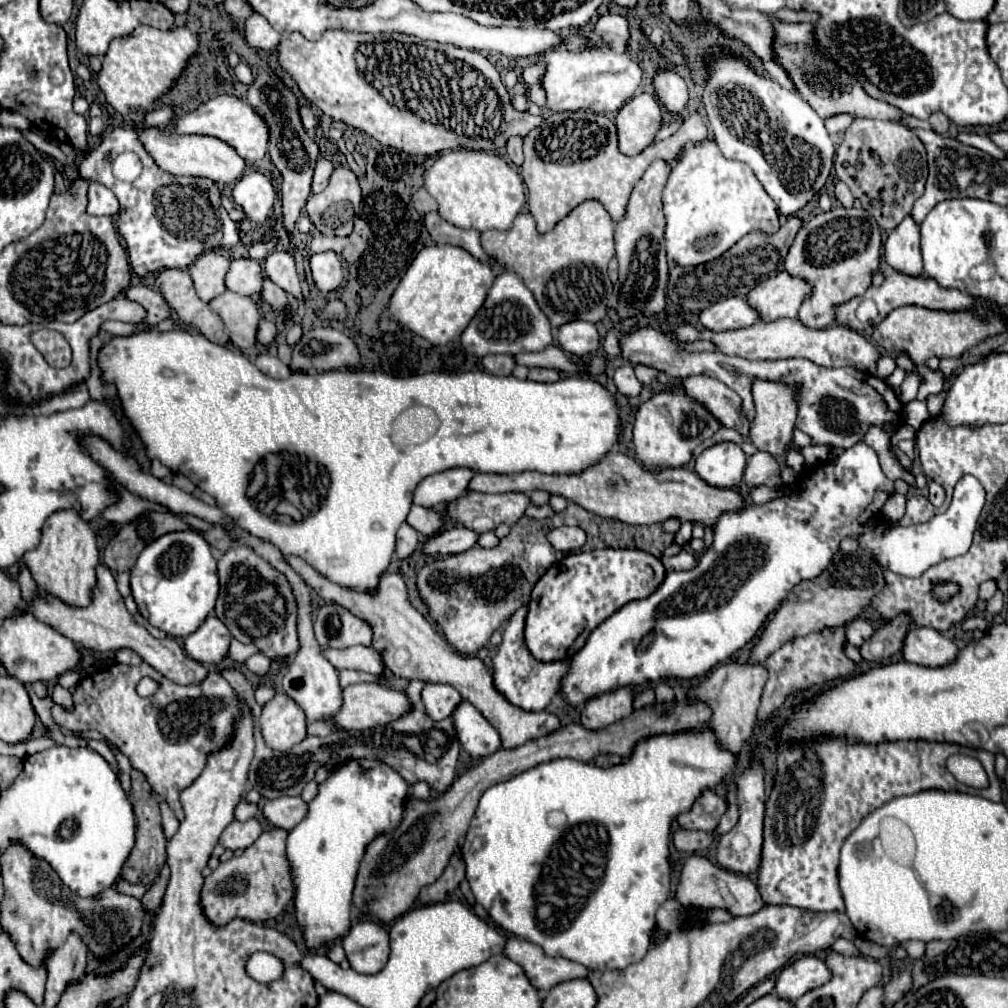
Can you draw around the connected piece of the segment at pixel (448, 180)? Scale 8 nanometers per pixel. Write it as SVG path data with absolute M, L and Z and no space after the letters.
M449 150L441 154L425 174L425 188L439 204L439 216L457 228L507 230L525 206L521 176L497 154L483 150Z

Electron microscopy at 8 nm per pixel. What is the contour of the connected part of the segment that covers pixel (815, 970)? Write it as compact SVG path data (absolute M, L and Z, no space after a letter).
M803 956L801 960L785 966L775 978L775 994L781 1000L795 1002L807 990L825 984L831 978L829 968L815 956Z

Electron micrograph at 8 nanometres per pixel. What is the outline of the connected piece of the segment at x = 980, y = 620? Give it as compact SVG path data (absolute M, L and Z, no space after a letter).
M969 616L961 622L961 628L965 632L973 632L973 630L987 630L989 628L989 622L983 618L983 616Z

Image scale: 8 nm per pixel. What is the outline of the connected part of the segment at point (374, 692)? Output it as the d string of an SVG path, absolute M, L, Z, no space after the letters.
M375 682L367 684L351 684L347 688L343 688L343 706L341 710L329 718L329 722L337 728L337 730L365 730L365 728L375 728L375 726L383 726L391 720L401 718L403 714L409 712L409 702L407 696L399 690L391 690L391 688L383 688Z

